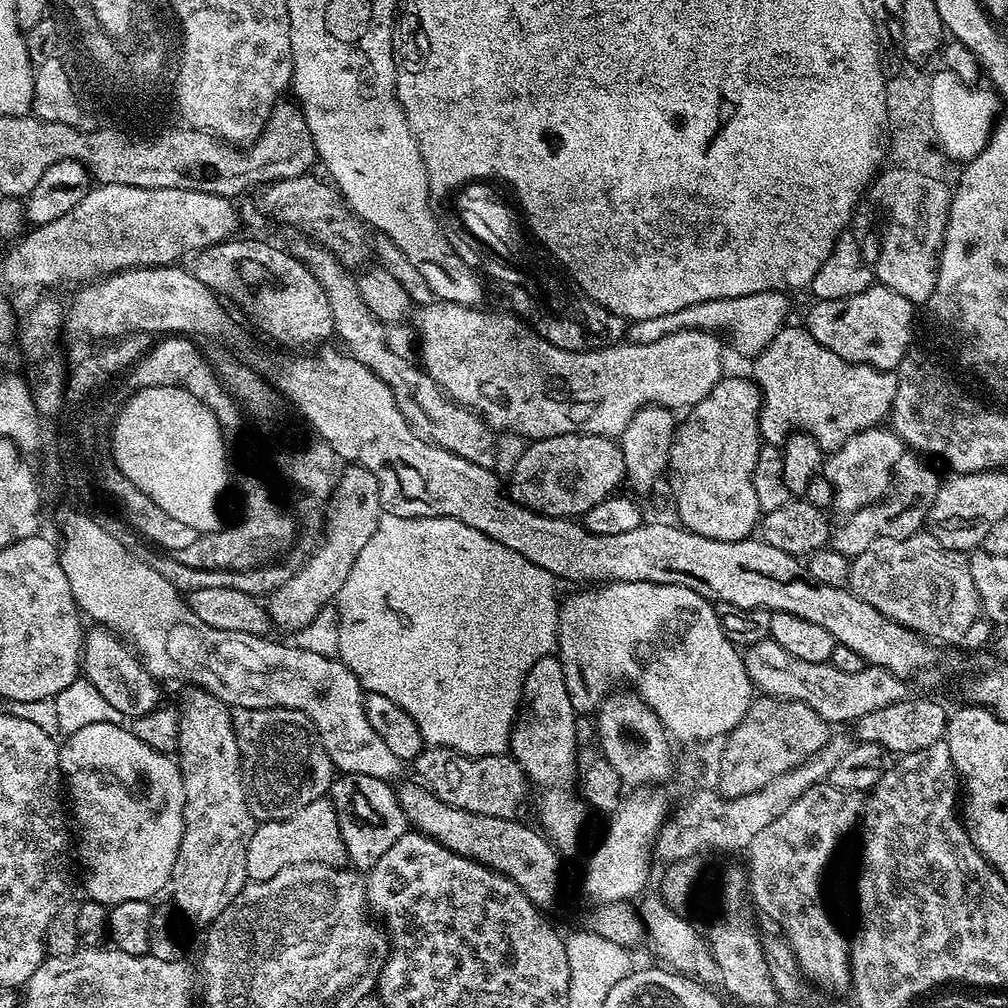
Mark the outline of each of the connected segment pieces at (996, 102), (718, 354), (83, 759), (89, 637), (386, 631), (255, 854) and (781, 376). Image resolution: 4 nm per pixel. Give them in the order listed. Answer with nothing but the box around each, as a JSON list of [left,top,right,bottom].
[[930,70,1002,162],[414,302,726,441],[59,722,184,906],[80,626,161,718],[338,514,560,757],[246,798,349,881],[751,326,896,450]]

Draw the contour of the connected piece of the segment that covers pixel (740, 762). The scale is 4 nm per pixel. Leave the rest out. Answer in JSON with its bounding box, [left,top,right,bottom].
[723,695,830,797]

